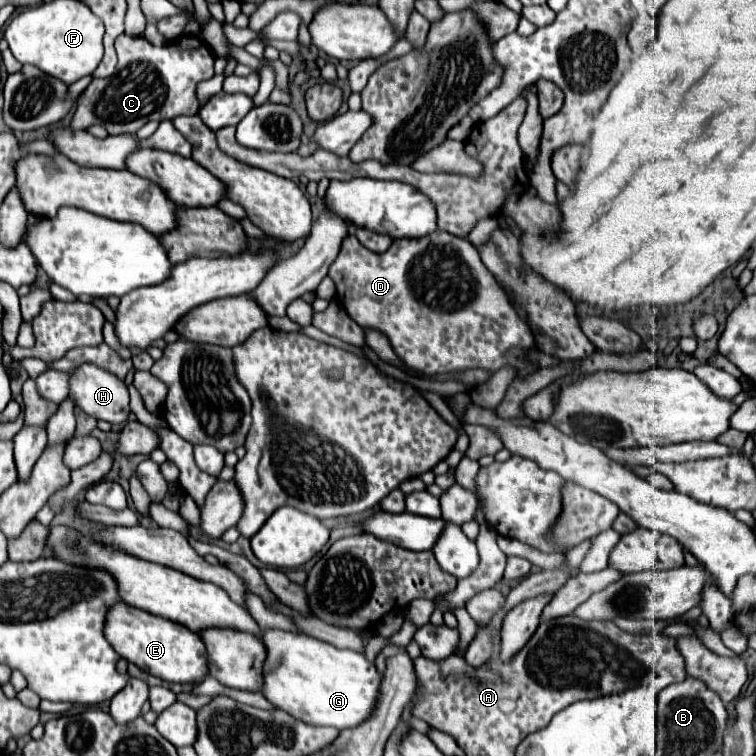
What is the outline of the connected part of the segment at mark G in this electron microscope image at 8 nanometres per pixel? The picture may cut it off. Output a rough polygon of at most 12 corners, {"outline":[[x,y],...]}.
{"outline":[[268,629],[262,695],[338,731],[372,717],[364,653]]}

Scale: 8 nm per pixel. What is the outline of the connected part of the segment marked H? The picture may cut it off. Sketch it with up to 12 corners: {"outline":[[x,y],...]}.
{"outline":[[92,363],[70,371],[70,399],[86,415],[124,423],[128,389]]}

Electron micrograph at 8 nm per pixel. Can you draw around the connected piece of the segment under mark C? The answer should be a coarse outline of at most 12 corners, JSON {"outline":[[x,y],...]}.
{"outline":[[122,33],[92,79],[70,129],[136,133],[196,115],[214,75],[198,36],[162,47]]}

